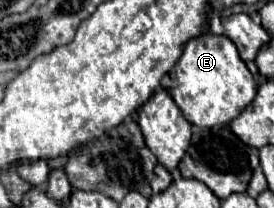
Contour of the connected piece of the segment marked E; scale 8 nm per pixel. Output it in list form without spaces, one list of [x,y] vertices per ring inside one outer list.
[[[207,34],[201,38],[191,38],[175,64],[177,86],[171,96],[187,122],[199,128],[225,126],[235,120],[245,106],[249,106],[257,94],[255,80],[247,70],[245,62],[239,58],[235,44],[227,36]]]

